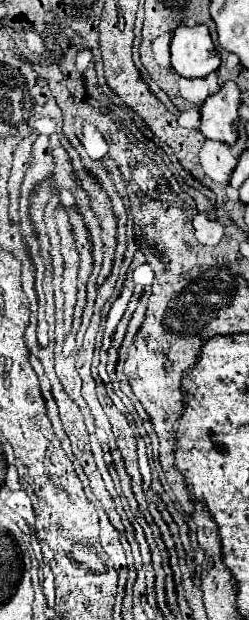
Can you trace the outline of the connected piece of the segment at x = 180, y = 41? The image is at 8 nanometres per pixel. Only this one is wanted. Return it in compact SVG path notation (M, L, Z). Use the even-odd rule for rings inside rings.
M177 26L171 40L171 66L179 76L203 78L221 62L207 26Z

